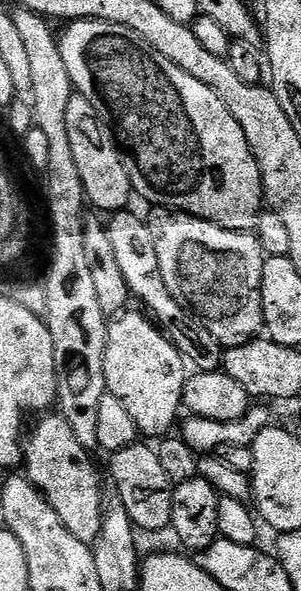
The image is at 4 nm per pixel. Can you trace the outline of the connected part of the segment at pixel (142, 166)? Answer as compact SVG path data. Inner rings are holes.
M80 19L71 22L67 27L70 28L66 32L61 32L58 48L64 57L64 65L68 65L68 77L72 81L75 92L84 96L88 101L92 101L96 113L105 123L113 124L114 119L122 119L122 124L116 127L116 139L124 148L129 159L129 162L126 163L126 171L130 175L131 188L137 194L139 191L148 202L159 203L157 205L159 208L184 211L187 215L195 215L197 219L206 219L209 223L227 227L230 231L249 232L257 224L258 216L264 207L262 174L256 157L244 137L244 129L240 129L236 117L232 117L232 113L228 113L224 101L220 101L220 97L215 91L208 89L208 85L204 85L204 81L196 81L196 77L188 77L188 73L184 73L184 69L172 65L172 61L168 61L168 57L160 57L160 53L156 53L156 49L152 49L152 45L148 45L148 41L144 41L132 29L124 29L124 25L112 25L95 19Z

